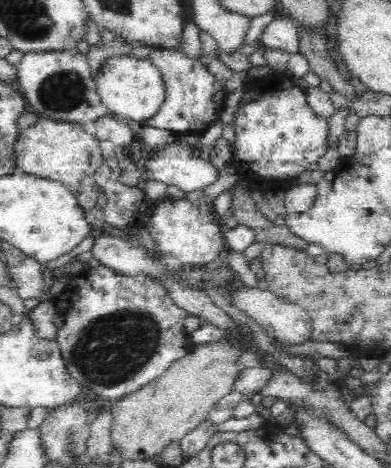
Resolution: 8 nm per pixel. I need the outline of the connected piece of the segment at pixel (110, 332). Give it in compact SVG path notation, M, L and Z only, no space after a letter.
M100 264L71 278L54 307L56 314L63 319L63 325L56 329L55 340L68 373L85 387L86 392L91 393L92 401L99 399L108 405L121 401L156 381L171 365L187 356L193 347L188 332L185 332L185 319L190 314L171 298L161 282L150 277L123 276Z

